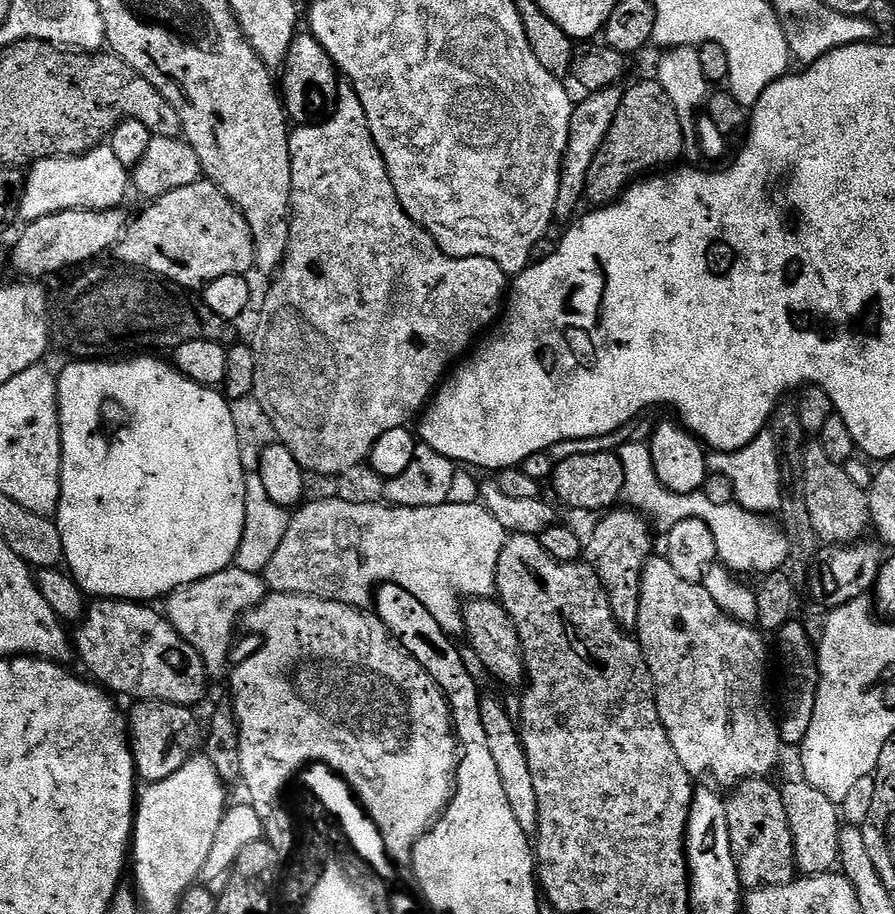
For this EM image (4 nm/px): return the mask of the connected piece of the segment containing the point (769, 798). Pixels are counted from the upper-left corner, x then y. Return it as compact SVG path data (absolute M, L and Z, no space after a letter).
M765 777L746 779L731 789L726 800L730 846L734 850L741 887L746 890L791 884L798 870L789 815L780 788L772 782Z

